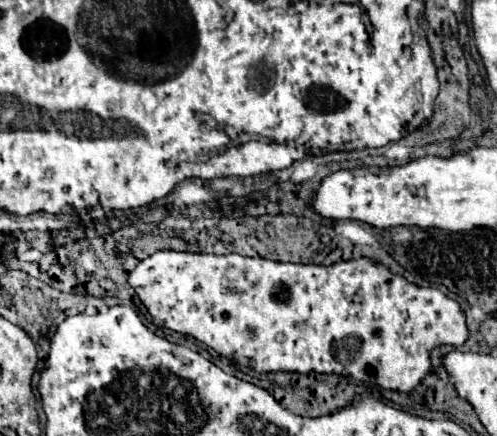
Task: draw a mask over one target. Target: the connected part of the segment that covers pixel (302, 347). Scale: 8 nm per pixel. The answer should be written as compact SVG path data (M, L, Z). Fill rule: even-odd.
M163 250L155 252L149 258L141 260L135 270L129 276L131 288L137 292L149 314L165 328L175 330L179 334L187 334L197 338L199 342L207 344L213 348L217 354L239 362L247 360L247 364L255 372L319 372L319 374L347 374L357 380L367 380L369 384L377 384L381 388L389 390L399 390L399 392L409 392L413 390L429 372L431 362L429 362L429 352L433 346L439 344L453 344L461 346L467 340L467 326L465 326L465 314L459 308L459 304L445 294L441 294L435 288L419 288L415 284L409 284L405 278L391 274L385 266L379 266L367 258L361 260L349 260L349 262L339 262L333 266L315 266L315 264L283 264L283 262L273 262L265 258L247 258L241 254L227 254L227 256L217 256L217 254L191 254L191 252L173 252L173 250Z

